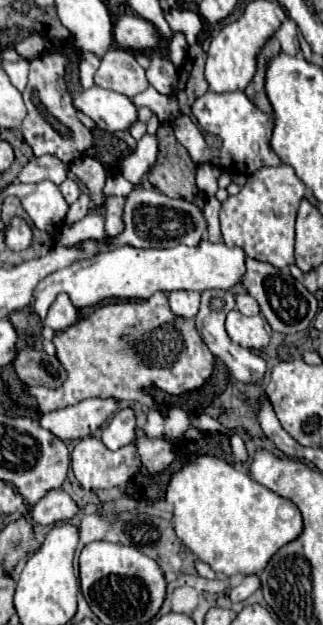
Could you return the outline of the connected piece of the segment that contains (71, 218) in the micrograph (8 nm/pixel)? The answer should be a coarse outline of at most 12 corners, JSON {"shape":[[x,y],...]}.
{"shape":[[84,194],[70,206],[66,224],[76,224],[90,208],[90,196]]}

